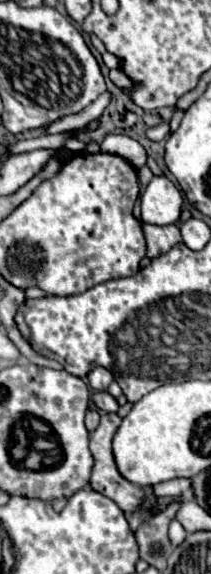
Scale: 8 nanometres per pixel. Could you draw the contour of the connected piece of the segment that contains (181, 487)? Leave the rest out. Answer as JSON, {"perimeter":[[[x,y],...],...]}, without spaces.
{"perimeter":[[[171,479],[171,481],[165,481],[165,483],[159,483],[153,487],[153,495],[155,497],[181,497],[185,493],[189,493],[191,489],[191,479]]]}

